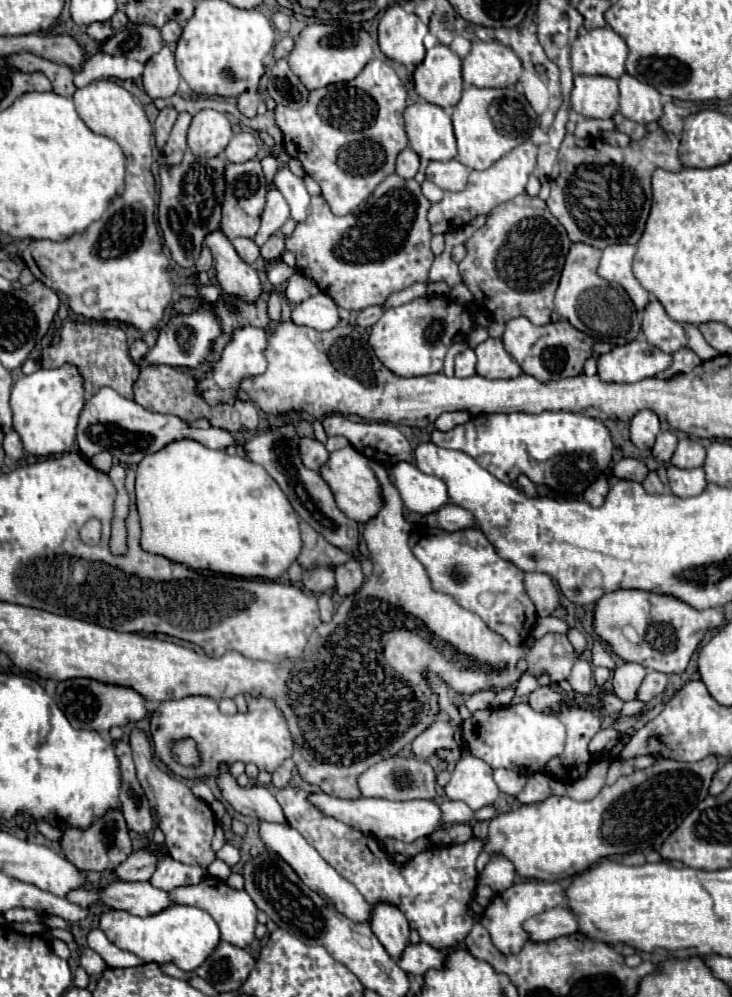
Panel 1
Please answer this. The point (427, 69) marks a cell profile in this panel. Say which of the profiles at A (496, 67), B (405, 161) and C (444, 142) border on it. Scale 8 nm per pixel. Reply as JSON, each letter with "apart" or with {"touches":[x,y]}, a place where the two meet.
{"A":{"touches":[461,70]},"B":"apart","C":{"touches":[433,103]}}

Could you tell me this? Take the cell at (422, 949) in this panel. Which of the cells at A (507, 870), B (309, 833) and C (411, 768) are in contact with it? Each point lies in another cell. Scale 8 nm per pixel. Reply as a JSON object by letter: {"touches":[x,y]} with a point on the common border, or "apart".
{"A":"apart","B":{"touches":[434,947]},"C":"apart"}

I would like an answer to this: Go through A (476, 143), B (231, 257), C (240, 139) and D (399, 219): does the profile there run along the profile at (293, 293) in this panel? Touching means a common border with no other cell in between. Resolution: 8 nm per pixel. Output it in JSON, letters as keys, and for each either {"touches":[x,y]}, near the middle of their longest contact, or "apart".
{"A":"apart","B":"apart","C":"apart","D":{"touches":[311,278]}}

